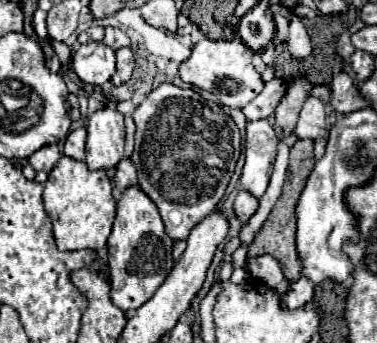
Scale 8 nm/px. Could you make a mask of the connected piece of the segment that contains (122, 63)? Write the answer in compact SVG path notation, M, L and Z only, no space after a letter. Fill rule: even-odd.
M128 47L118 49L116 51L116 63L118 63L118 69L112 75L112 83L114 85L124 85L132 77L132 71L134 71L134 55L132 55L132 49L128 49Z

